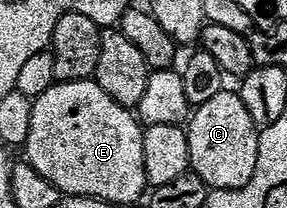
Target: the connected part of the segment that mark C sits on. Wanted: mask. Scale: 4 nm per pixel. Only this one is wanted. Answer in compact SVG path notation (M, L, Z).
M224 91L220 95L216 95L216 99L208 99L208 103L197 106L189 118L190 168L211 190L243 189L256 171L259 136L259 126L255 125L252 115L248 115L248 107L244 107L241 96L237 92Z

